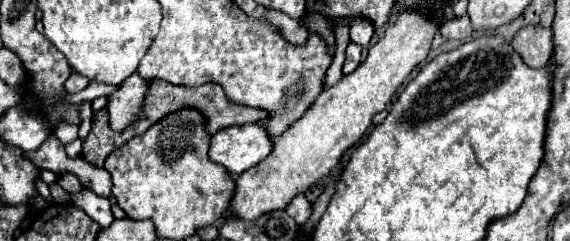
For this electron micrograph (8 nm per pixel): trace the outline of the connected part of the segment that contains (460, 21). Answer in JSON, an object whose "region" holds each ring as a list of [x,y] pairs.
{"region":[[[463,16],[463,18],[453,18],[453,20],[447,20],[443,26],[441,26],[441,36],[443,40],[459,40],[459,42],[469,42],[475,34],[469,26],[469,18]]]}

